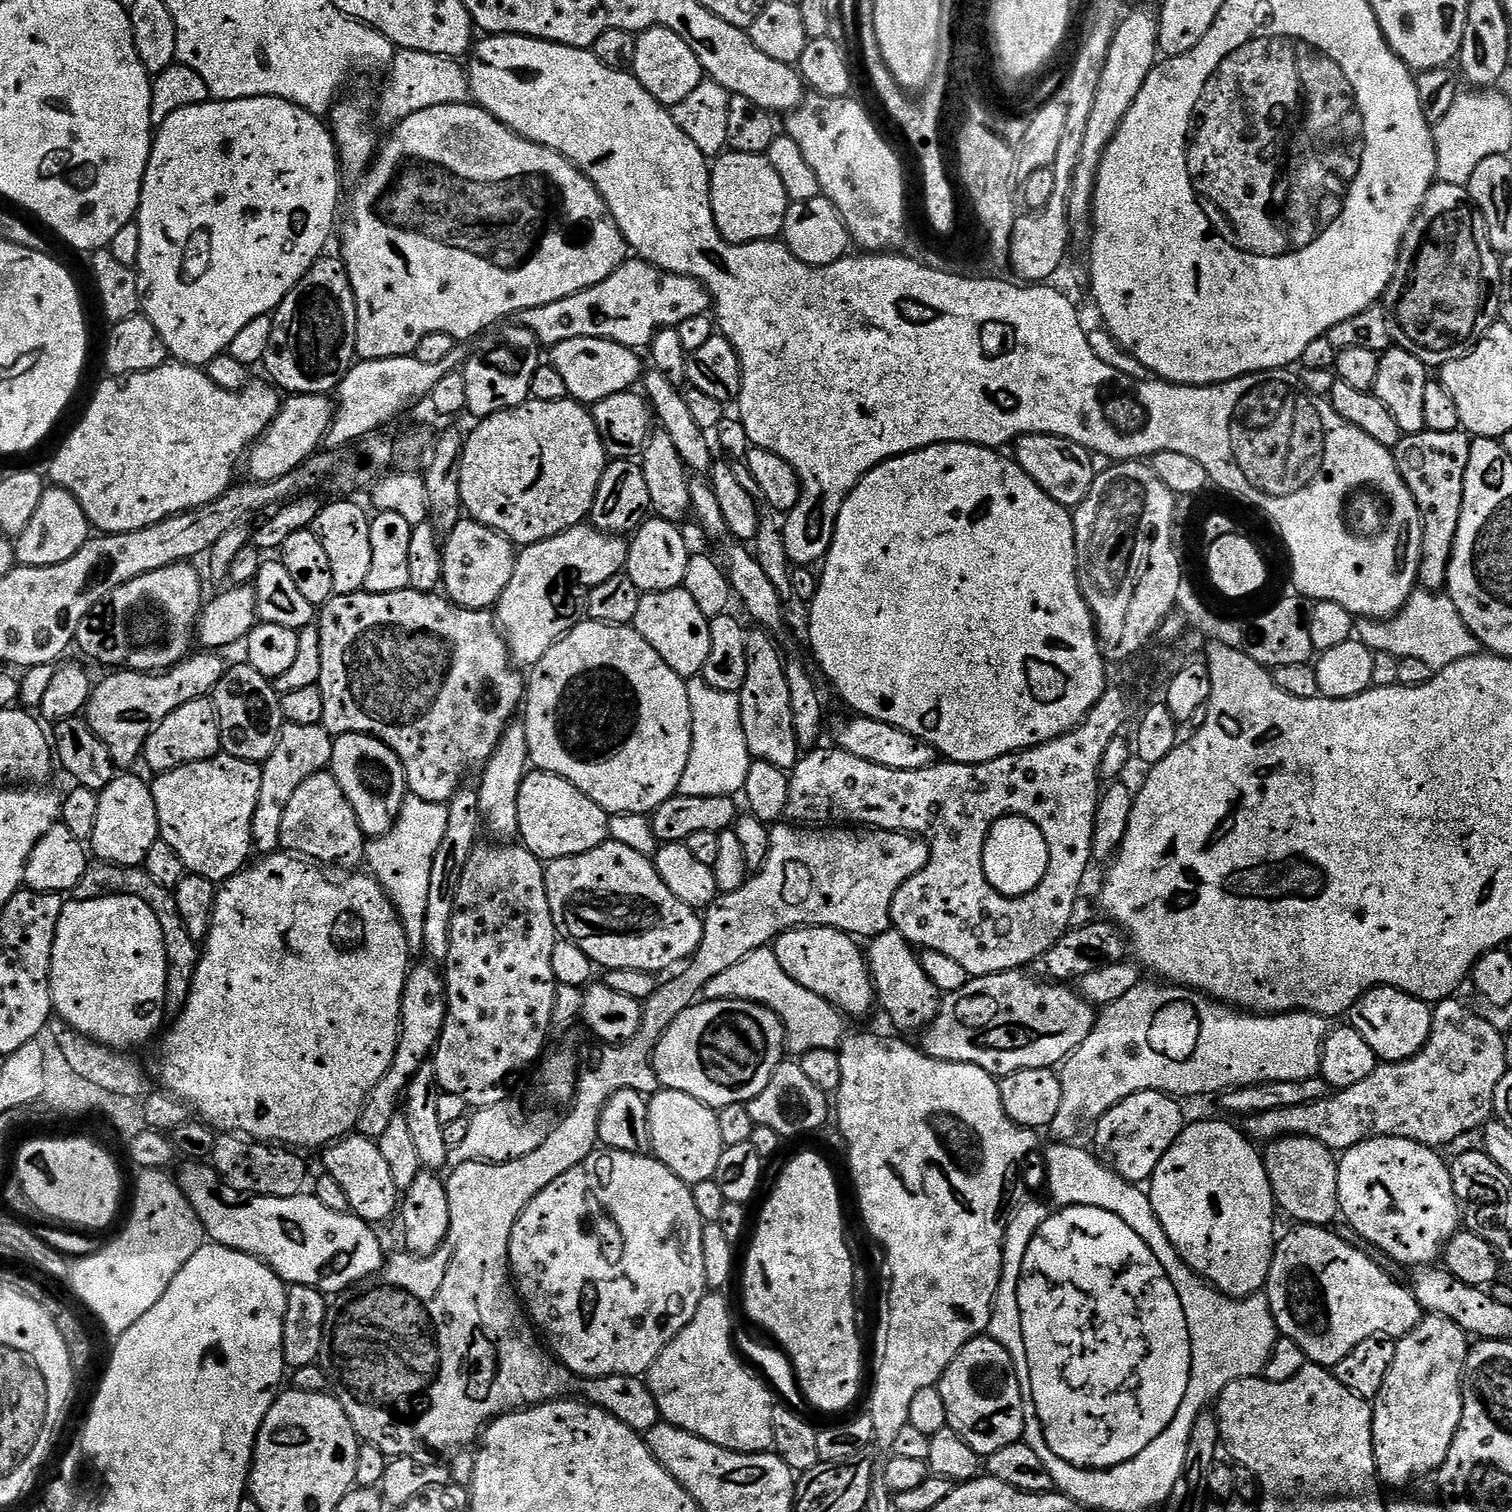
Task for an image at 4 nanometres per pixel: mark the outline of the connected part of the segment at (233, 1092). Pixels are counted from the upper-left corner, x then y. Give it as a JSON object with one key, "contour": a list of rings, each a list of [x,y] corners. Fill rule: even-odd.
{"contour":[[[284,850],[265,855],[261,860],[264,860],[261,864],[253,863],[219,885],[216,905],[212,911],[212,925],[202,944],[188,1001],[175,1017],[176,1025],[169,1030],[164,1040],[160,1080],[165,1085],[161,1085],[176,1099],[189,1105],[191,1111],[217,1133],[239,1134],[249,1140],[275,1142],[296,1150],[320,1150],[344,1139],[357,1127],[360,1111],[368,1096],[375,1090],[376,1083],[390,1070],[399,1042],[400,1003],[403,1001],[404,986],[410,971],[408,939],[396,908],[388,901],[384,887],[375,876],[352,874],[345,884],[335,884],[319,872],[319,867]]]}

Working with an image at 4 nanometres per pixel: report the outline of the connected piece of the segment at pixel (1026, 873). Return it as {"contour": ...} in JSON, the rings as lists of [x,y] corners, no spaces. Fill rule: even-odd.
{"contour":[[[1020,815],[1003,816],[991,827],[983,846],[986,880],[998,893],[1009,899],[1024,896],[1041,884],[1049,866],[1049,846],[1041,828]]]}

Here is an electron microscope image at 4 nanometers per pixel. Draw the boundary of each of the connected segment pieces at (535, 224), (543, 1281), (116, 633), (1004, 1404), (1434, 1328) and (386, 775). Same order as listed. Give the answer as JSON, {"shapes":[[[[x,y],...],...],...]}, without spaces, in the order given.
{"shapes":[[[[472,102],[432,106],[410,114],[391,132],[392,137],[385,144],[383,141],[371,168],[359,177],[357,184],[360,185],[352,196],[352,220],[344,224],[342,259],[356,299],[356,355],[360,360],[411,356],[426,334],[450,334],[456,341],[464,342],[487,328],[495,329],[501,322],[521,312],[570,298],[570,294],[578,294],[590,286],[601,284],[606,277],[614,274],[616,267],[623,264],[629,255],[630,249],[622,230],[597,188],[562,154],[519,136],[485,108]]],[[[604,1148],[586,1158],[583,1166],[570,1170],[562,1178],[550,1182],[526,1206],[510,1234],[508,1263],[514,1277],[514,1287],[530,1317],[531,1323],[542,1333],[547,1347],[557,1360],[577,1377],[639,1376],[643,1377],[652,1363],[670,1346],[670,1342],[693,1320],[700,1311],[702,1298],[709,1291],[706,1282],[706,1266],[702,1258],[702,1234],[705,1222],[694,1206],[692,1189],[678,1178],[666,1165],[651,1154],[639,1156],[622,1150]]],[[[188,562],[171,564],[115,588],[108,599],[96,604],[94,610],[82,618],[82,626],[78,626],[75,639],[78,648],[80,644],[81,650],[90,659],[109,664],[112,670],[158,673],[173,668],[193,651],[196,621],[200,618],[202,601],[205,599],[204,588],[200,585],[200,572],[192,567],[196,566]]],[[[991,1335],[975,1336],[942,1374],[939,1385],[946,1402],[948,1427],[952,1428],[982,1458],[1002,1446],[1021,1443],[1024,1435],[1024,1399],[1011,1354]]],[[[1428,1314],[1406,1335],[1396,1340],[1394,1363],[1382,1382],[1372,1406],[1372,1441],[1377,1477],[1385,1489],[1404,1488],[1423,1476],[1439,1473],[1450,1454],[1458,1422],[1462,1422],[1464,1367],[1470,1347],[1470,1336],[1450,1318]]],[[[361,732],[337,736],[332,742],[330,771],[338,786],[342,786],[342,794],[346,794],[350,806],[354,806],[358,826],[365,837],[375,838],[392,829],[406,795],[404,767],[394,750]]]]}

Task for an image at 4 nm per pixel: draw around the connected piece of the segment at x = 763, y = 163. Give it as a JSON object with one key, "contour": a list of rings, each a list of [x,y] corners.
{"contour":[[[728,150],[715,157],[710,171],[712,213],[726,243],[753,244],[759,240],[776,240],[783,233],[790,201],[786,186],[782,186],[767,155],[755,156]]]}

